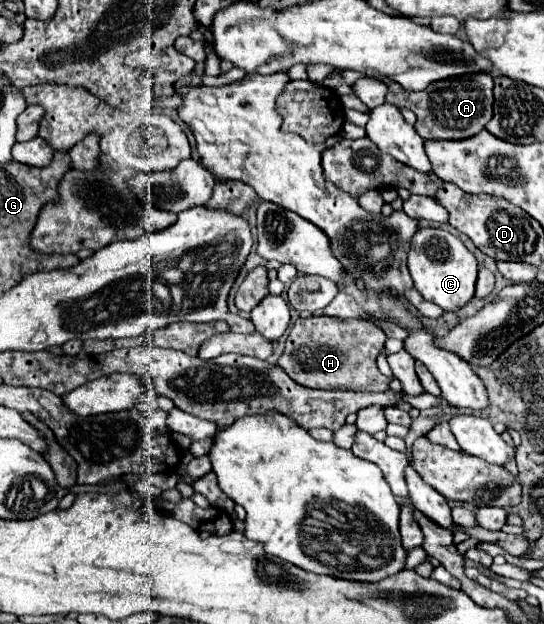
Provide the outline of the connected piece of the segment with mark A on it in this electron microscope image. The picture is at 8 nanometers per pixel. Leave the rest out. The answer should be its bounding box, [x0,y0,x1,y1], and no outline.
[382,75,494,141]

